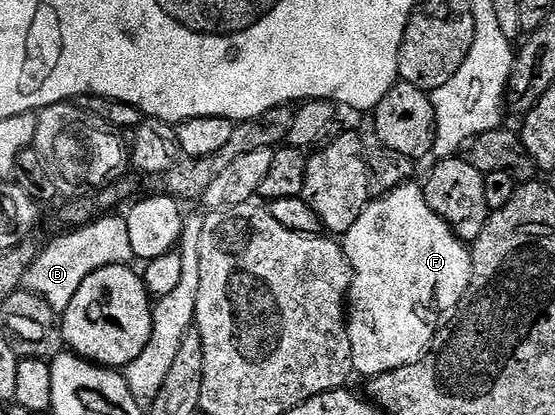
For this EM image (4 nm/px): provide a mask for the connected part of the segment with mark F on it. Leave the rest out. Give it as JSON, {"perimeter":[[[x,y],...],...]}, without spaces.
{"perimeter":[[[414,182],[401,184],[388,195],[371,199],[360,218],[356,218],[356,226],[346,232],[344,247],[354,271],[348,297],[354,372],[369,378],[416,362],[430,351],[438,327],[447,323],[445,312],[453,313],[466,297],[472,278],[470,248],[428,206],[425,191]]]}

